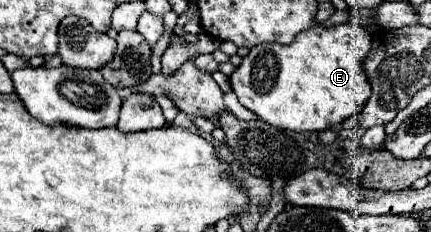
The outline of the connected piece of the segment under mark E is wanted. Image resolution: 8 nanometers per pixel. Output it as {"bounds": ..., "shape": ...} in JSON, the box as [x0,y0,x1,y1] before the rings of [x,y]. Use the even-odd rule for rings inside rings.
{"bounds":[230,23,372,132],"shape":[[[316,23],[308,31],[302,31],[290,45],[254,45],[230,75],[232,91],[246,109],[280,129],[322,132],[340,129],[341,124],[352,117],[356,117],[360,125],[358,113],[370,97],[363,67],[370,47],[372,35],[354,23],[334,27]]]}

